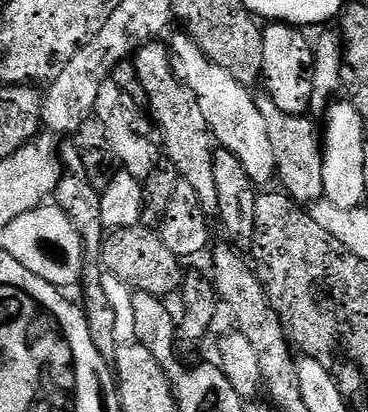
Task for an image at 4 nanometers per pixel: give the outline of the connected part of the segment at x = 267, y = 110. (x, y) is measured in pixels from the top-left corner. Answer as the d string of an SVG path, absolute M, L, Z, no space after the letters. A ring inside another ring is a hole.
M259 95L255 97L257 107L261 111L261 119L265 119L265 128L269 130L269 144L273 146L273 159L278 184L285 190L288 197L299 202L304 207L310 207L316 201L324 200L323 188L325 175L323 174L323 146L321 133L310 121L310 116L285 115L273 103L270 97Z

